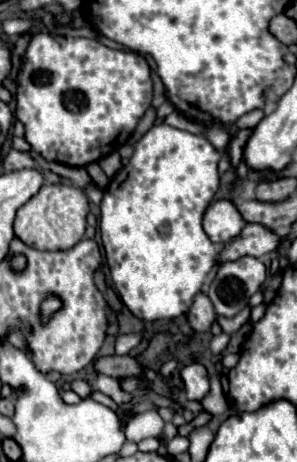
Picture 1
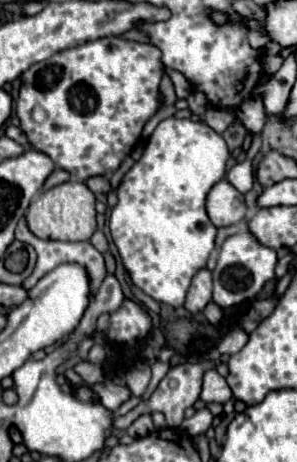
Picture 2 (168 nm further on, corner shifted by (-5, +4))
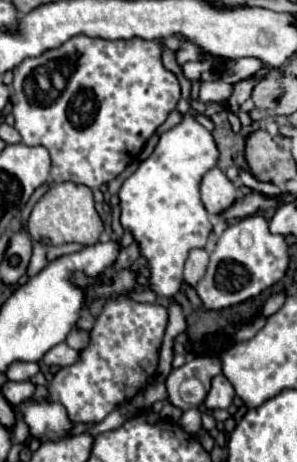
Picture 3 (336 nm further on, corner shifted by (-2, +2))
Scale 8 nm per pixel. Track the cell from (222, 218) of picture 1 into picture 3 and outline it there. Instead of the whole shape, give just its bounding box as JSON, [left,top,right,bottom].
[200,168,238,216]

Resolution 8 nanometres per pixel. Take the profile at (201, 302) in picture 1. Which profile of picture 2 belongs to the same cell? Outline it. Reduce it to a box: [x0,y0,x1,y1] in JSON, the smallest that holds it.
[185,268,213,312]

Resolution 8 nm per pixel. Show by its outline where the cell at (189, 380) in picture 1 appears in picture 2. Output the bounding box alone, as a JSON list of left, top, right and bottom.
[201,370,231,404]

